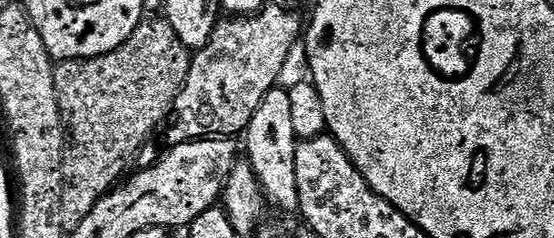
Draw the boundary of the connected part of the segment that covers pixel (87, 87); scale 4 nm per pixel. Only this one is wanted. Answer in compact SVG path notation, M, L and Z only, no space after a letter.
M145 17L140 20L134 33L130 33L128 40L118 45L118 49L93 59L60 61L53 66L56 68L51 68L60 117L64 120L66 139L70 144L62 159L62 172L64 171L69 185L73 188L63 188L62 195L65 200L74 198L76 191L80 191L80 196L76 199L77 205L81 209L94 207L99 199L103 199L121 182L122 176L129 170L128 162L139 153L140 146L151 137L152 130L169 118L191 64L192 55L189 48L183 47L176 40L176 34L172 32L167 19Z

